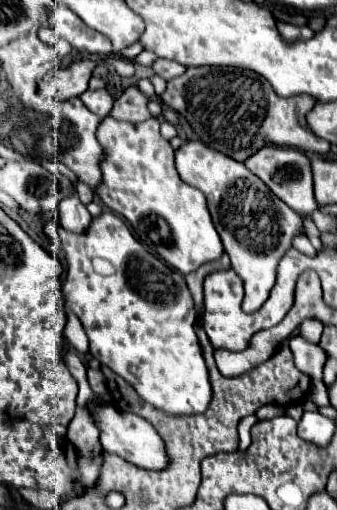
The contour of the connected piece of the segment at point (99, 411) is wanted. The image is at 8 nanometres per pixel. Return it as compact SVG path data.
M67 351L64 355L64 363L72 376L78 382L78 406L88 410L100 430L100 444L106 452L112 452L112 454L118 454L120 458L124 458L126 462L138 466L138 468L146 468L146 470L162 470L166 468L168 464L168 456L164 452L164 440L160 438L160 434L154 430L154 426L144 420L144 418L138 418L136 414L130 414L130 412L118 412L116 408L108 408L108 406L102 406L94 400L94 392L86 380L86 366L83 361L74 351Z

